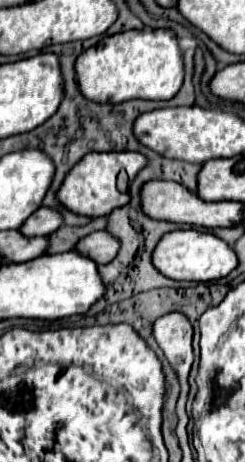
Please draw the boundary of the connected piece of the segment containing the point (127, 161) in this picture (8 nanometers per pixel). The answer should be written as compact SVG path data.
M90 152L82 156L82 162L72 166L70 174L66 174L62 186L56 192L56 198L64 208L68 208L74 214L90 216L90 218L106 216L114 208L120 208L130 200L128 186L126 192L118 188L118 174L126 170L128 180L132 180L138 174L138 170L144 166L146 166L146 158L138 152Z

